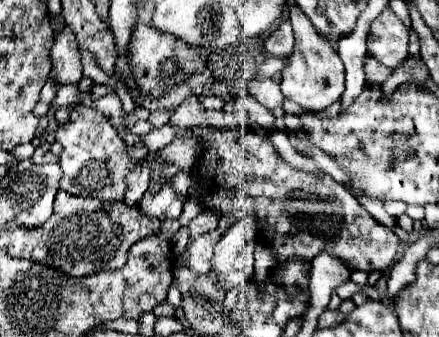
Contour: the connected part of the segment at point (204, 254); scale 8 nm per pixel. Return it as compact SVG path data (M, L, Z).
M210 231L206 235L200 235L196 237L196 241L192 241L188 245L188 261L186 261L186 267L196 273L196 275L202 275L202 273L208 273L210 267L212 267L212 251L214 251L214 245L218 241L218 231Z

